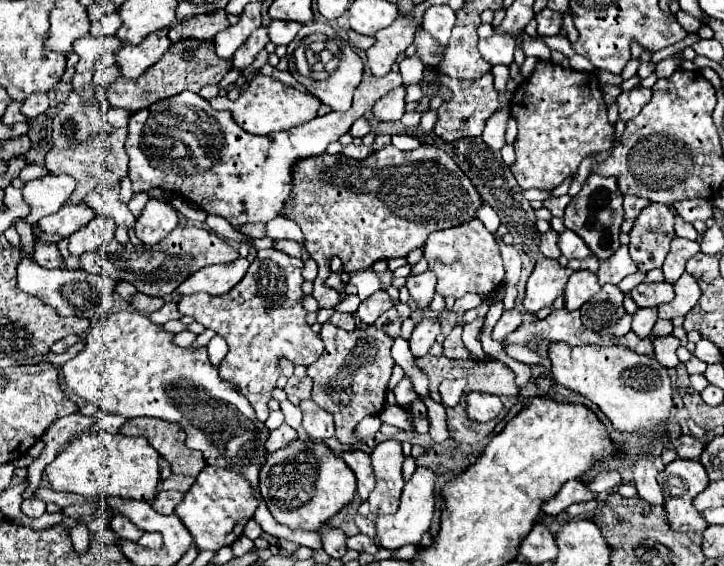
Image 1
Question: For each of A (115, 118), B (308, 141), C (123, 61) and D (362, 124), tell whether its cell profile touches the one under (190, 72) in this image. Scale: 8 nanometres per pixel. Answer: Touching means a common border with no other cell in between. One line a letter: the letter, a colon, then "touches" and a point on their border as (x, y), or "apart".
A: touches (122, 107)
B: touches (163, 99)
C: touches (148, 68)
D: apart

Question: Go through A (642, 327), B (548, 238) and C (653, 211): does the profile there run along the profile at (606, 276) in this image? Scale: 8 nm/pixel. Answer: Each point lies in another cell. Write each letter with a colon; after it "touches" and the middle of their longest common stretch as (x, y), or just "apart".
A: apart
B: apart
C: touches (632, 258)

